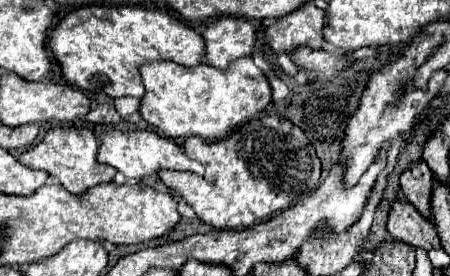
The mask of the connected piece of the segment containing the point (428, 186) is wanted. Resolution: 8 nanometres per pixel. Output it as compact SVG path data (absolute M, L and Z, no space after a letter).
M418 162L412 168L408 168L400 176L400 186L410 204L422 214L430 218L432 208L432 188L434 188L434 176L426 162Z

